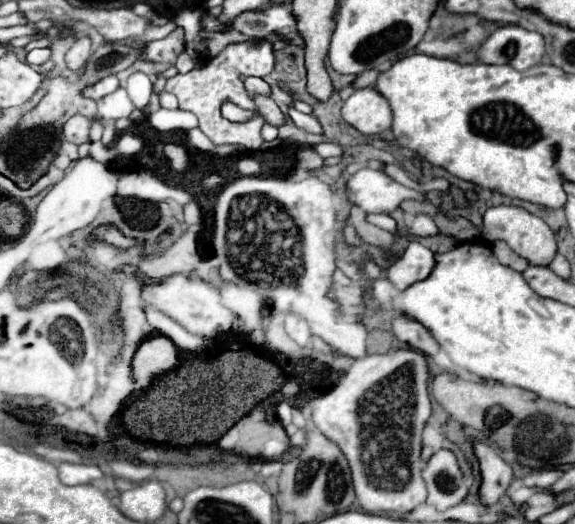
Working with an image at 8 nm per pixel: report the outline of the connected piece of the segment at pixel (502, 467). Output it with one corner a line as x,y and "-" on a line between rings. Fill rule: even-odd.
472,439
474,455
480,463
480,475
482,485
478,489
482,505
490,507
498,503
498,499
506,493
510,481
512,481
512,467
498,455
494,445
482,439

